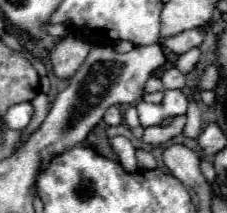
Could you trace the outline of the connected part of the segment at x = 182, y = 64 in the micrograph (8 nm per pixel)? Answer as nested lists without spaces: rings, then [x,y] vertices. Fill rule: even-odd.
[[[194,48],[194,50],[190,50],[190,52],[186,52],[186,54],[182,54],[178,60],[176,60],[176,68],[180,70],[180,72],[190,72],[190,70],[194,70],[194,66],[196,66],[196,62],[200,60],[200,50],[198,48]]]

